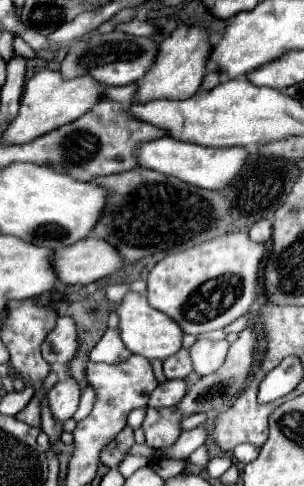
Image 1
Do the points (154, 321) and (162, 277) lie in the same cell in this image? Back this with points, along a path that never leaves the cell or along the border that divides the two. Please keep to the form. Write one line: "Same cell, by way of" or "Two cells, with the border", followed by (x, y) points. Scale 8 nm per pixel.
Two cells, with the border (148, 300), (152, 308), (156, 308), (156, 310), (160, 310), (161, 313), (167, 314), (172, 318), (182, 329), (183, 335)

